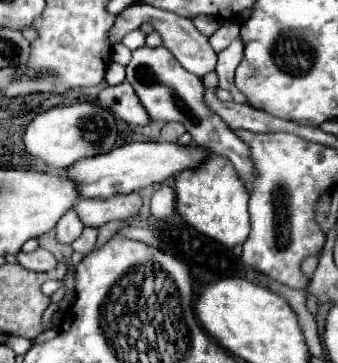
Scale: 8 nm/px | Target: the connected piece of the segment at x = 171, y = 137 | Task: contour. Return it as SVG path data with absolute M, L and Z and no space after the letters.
M167 122L161 130L161 140L165 142L177 142L177 138L183 134L183 124L179 122Z

